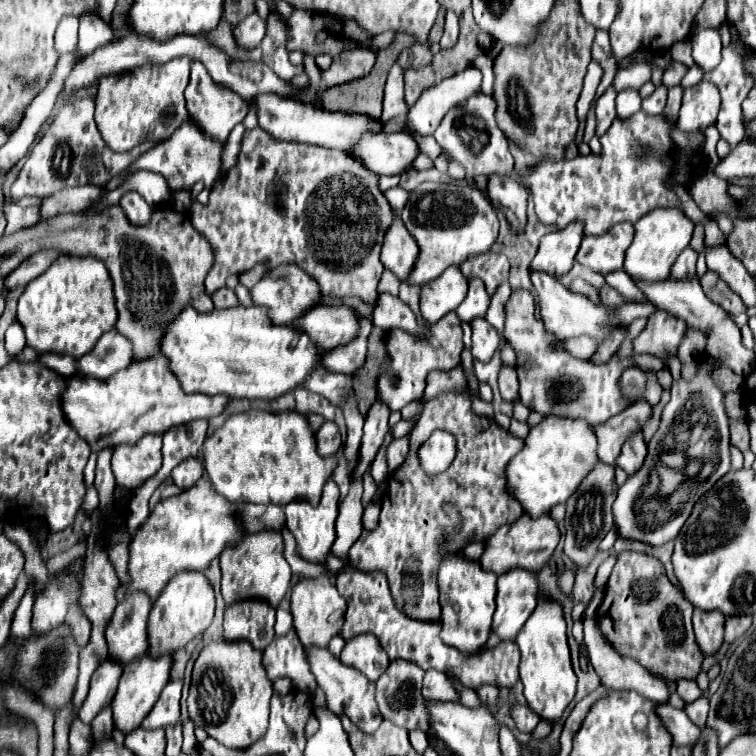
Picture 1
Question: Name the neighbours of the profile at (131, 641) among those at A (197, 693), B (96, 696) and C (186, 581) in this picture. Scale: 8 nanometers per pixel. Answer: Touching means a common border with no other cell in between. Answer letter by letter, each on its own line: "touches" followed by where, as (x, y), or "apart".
A: apart
B: touches (116, 659)
C: touches (146, 627)

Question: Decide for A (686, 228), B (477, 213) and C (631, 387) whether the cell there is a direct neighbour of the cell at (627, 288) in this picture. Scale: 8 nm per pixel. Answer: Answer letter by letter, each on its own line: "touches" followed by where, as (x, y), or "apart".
A: touches (628, 273)
B: apart
C: apart

